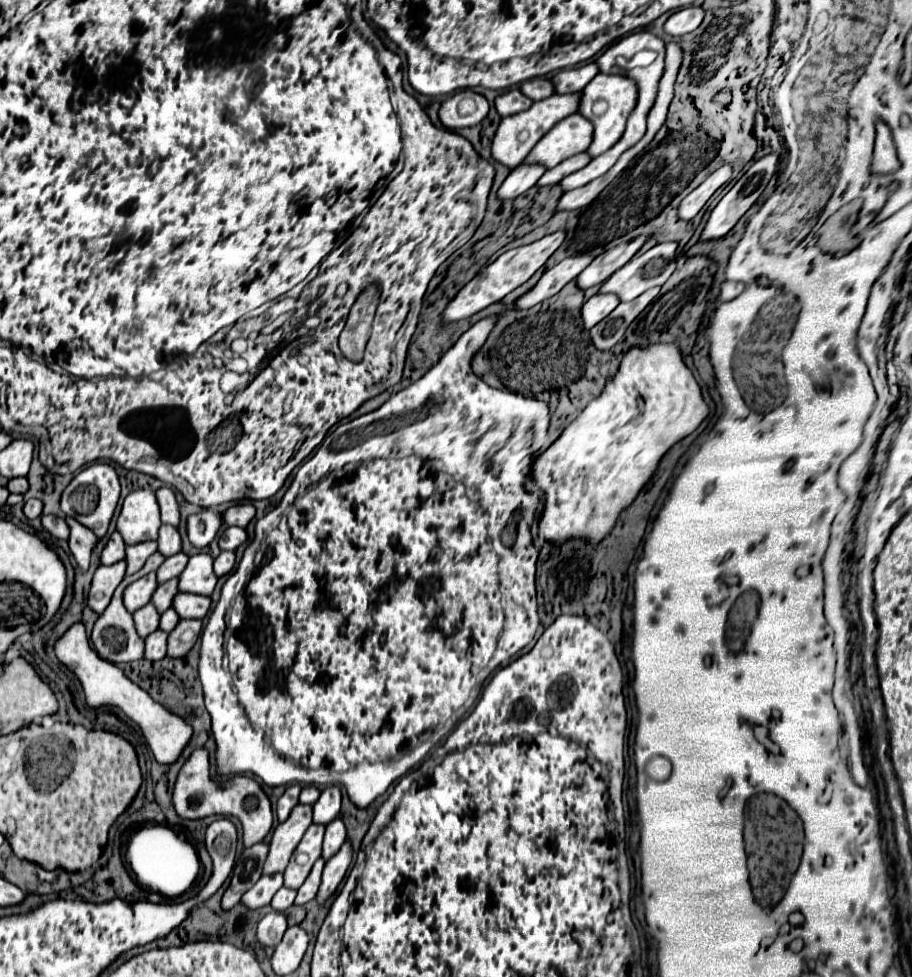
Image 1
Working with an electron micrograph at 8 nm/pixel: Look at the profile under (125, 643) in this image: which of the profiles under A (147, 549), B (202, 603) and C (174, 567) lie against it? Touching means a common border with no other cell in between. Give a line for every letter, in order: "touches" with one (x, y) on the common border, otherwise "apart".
A: touches (143, 564)
B: apart
C: touches (161, 564)

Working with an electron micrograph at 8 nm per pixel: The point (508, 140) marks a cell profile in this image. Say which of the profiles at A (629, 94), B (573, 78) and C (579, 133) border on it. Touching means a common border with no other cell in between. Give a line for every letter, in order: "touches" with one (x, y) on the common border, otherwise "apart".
A: touches (579, 101)
B: touches (567, 93)
C: touches (545, 133)

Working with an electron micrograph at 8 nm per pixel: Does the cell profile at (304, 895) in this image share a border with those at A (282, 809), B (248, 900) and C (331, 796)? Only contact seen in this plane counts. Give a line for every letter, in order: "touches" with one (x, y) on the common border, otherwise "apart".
A: apart
B: apart
C: apart

